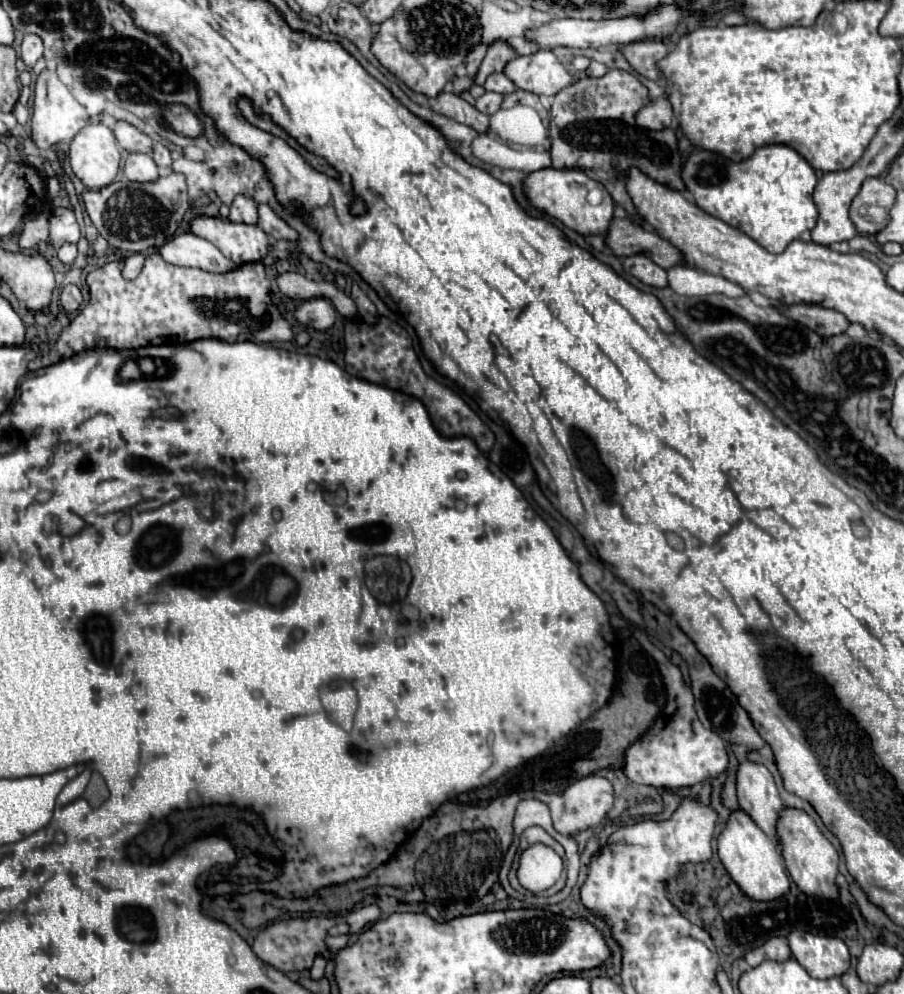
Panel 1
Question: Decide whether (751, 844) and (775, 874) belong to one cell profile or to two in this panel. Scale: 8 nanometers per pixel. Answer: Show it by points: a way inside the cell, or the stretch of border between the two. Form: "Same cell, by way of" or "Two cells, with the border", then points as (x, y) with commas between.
Same cell, by way of (763, 860)

